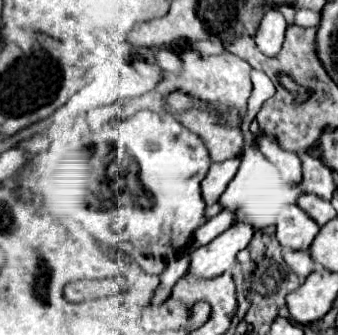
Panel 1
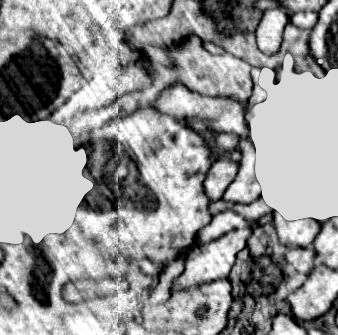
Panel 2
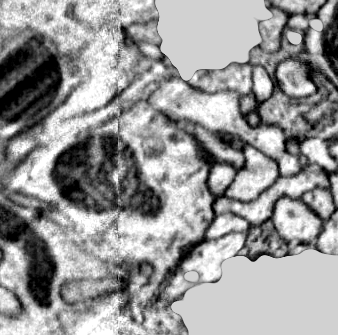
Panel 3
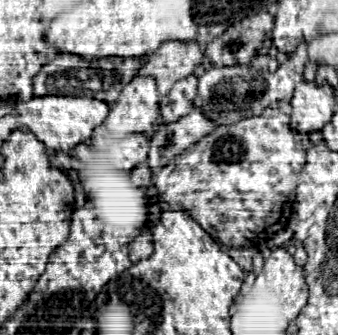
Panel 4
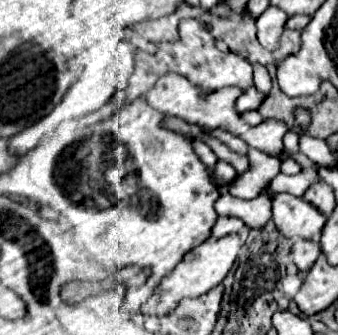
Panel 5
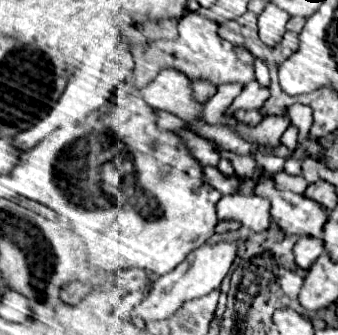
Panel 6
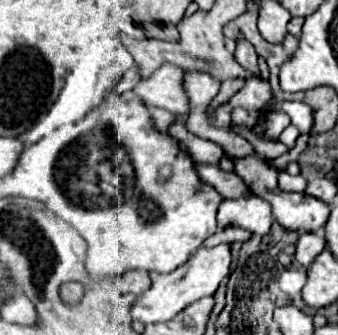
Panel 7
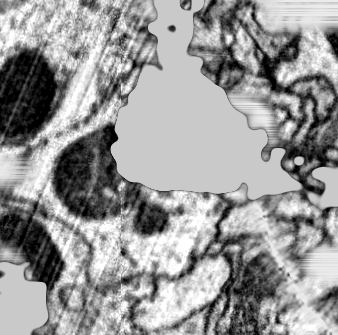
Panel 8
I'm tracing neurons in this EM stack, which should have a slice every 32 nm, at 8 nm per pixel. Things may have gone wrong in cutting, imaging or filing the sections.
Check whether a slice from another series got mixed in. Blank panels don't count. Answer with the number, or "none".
4

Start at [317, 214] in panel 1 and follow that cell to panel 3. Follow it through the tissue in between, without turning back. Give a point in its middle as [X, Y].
[320, 200]

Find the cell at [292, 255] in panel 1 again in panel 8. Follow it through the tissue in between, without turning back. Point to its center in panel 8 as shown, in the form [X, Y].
[308, 236]

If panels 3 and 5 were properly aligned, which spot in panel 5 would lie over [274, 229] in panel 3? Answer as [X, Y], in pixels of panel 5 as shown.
[274, 229]

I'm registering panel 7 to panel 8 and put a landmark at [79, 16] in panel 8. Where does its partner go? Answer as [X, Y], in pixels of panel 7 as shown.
[76, 11]

